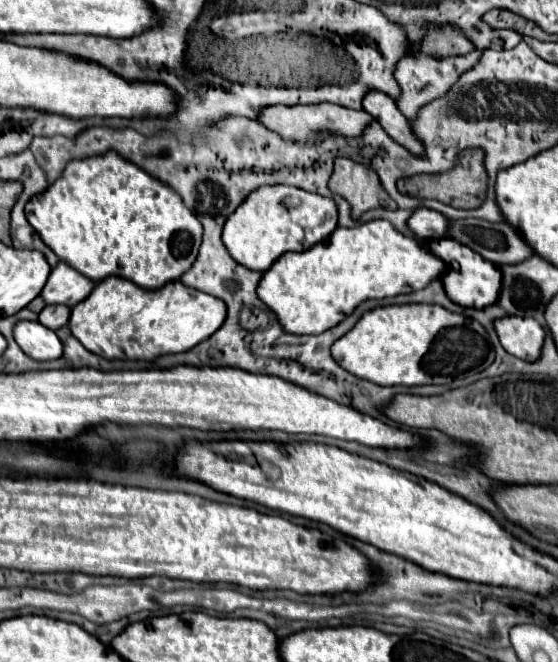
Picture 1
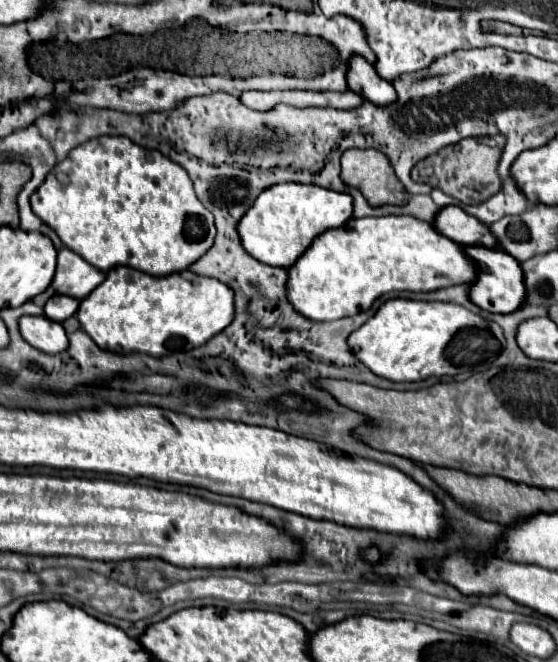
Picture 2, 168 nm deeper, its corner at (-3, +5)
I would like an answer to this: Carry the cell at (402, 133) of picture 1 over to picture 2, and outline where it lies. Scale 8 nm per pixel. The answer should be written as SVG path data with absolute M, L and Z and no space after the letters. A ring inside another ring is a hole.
M354 58L354 62L350 62L350 90L376 106L388 106L398 100L394 86L384 78L378 78L376 68L364 58Z

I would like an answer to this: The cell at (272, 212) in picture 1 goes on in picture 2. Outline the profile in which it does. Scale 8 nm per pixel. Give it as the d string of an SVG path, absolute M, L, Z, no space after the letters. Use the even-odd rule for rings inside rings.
M276 184L266 188L240 218L236 232L244 250L262 264L288 268L312 244L312 238L342 226L352 216L352 196L308 184Z

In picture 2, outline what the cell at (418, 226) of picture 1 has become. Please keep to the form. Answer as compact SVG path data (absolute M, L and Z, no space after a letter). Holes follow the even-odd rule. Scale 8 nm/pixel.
M446 206L438 210L432 224L440 234L462 246L492 248L496 244L488 226L466 214L460 206Z

